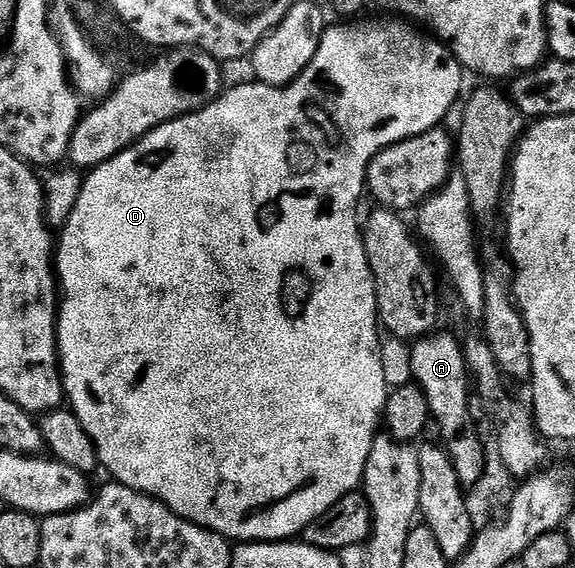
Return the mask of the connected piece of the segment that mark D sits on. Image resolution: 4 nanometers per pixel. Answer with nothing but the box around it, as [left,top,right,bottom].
[56,17,464,543]

